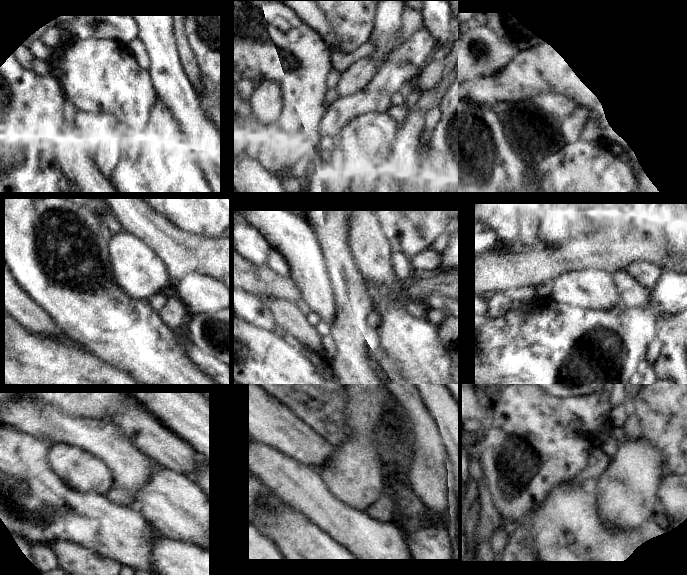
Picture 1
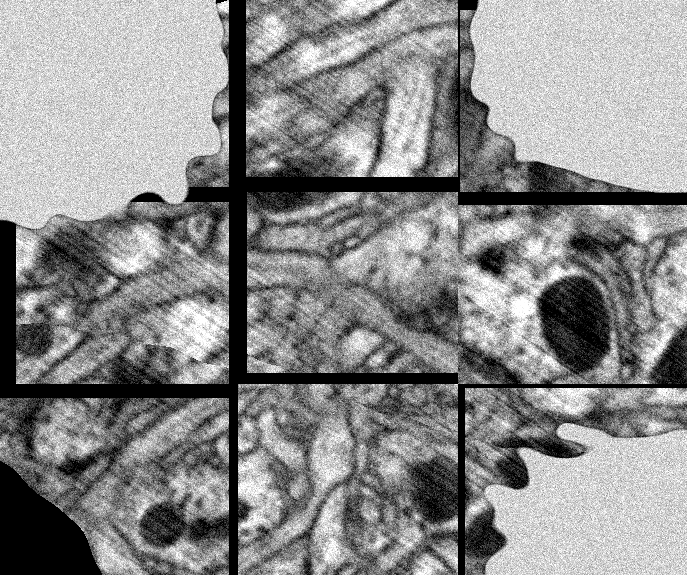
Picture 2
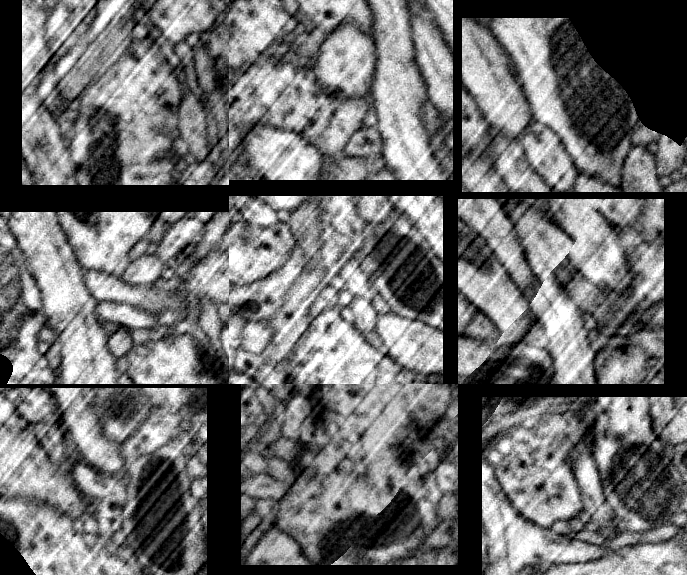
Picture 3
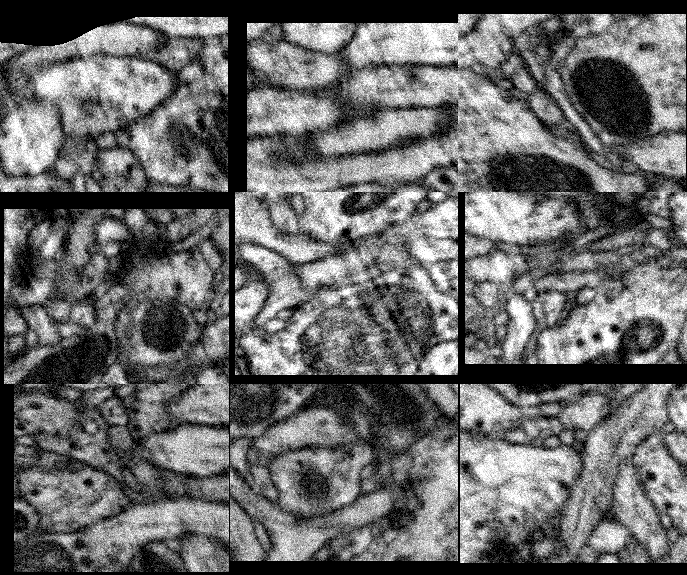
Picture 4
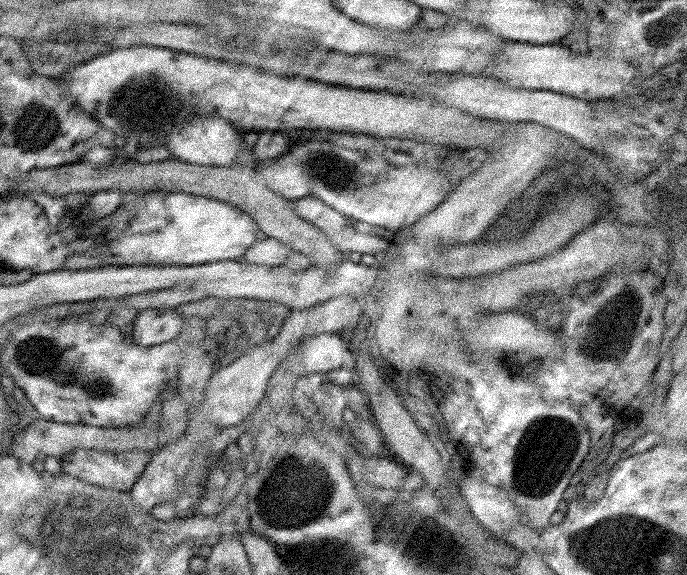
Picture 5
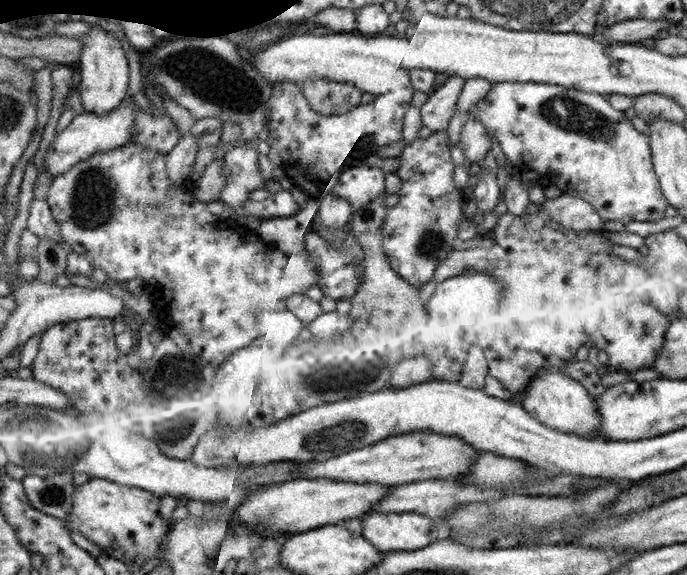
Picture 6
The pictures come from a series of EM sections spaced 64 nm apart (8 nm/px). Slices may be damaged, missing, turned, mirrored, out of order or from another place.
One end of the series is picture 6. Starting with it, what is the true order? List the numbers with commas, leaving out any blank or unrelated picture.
6, 3, 4, 2, 5, 1

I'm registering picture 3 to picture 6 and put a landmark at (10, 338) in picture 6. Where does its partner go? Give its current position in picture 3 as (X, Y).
(557, 549)

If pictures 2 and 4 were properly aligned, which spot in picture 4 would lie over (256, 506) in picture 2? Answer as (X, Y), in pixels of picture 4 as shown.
(333, 212)

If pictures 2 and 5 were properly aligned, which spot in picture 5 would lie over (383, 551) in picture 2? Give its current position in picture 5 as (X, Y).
(204, 517)

